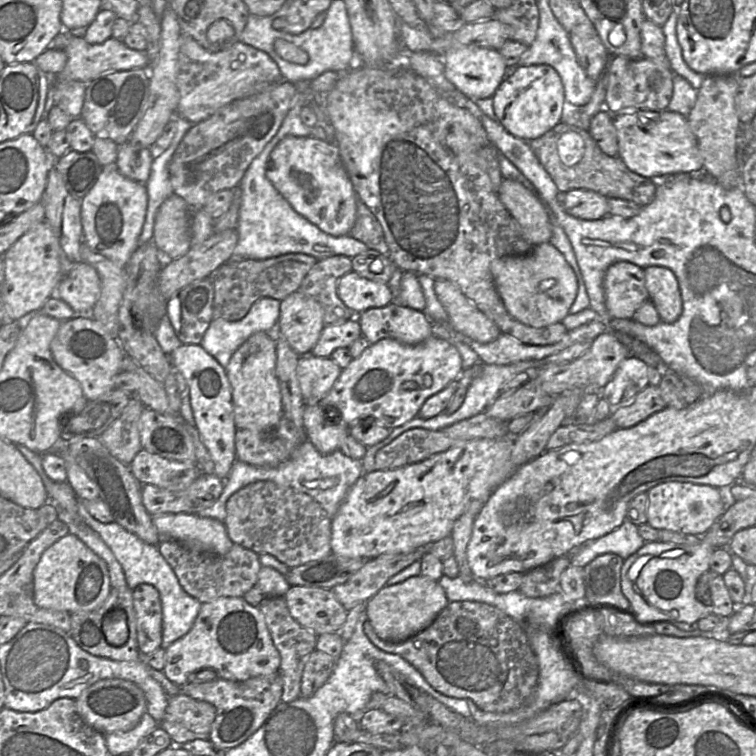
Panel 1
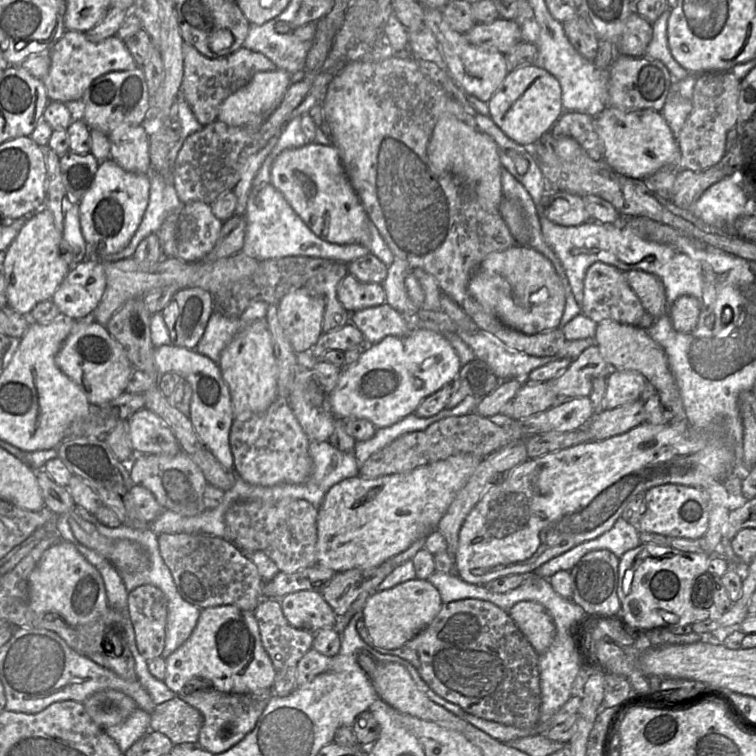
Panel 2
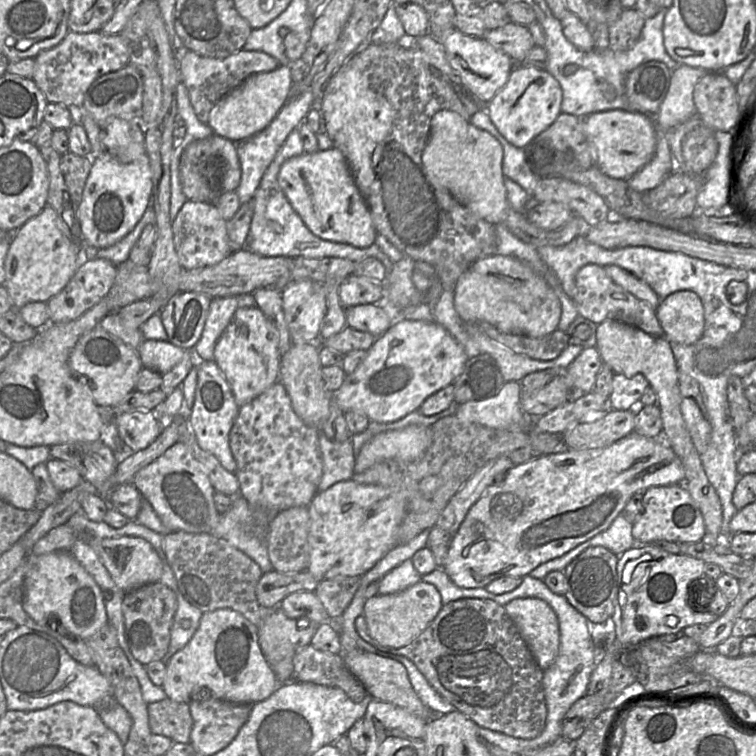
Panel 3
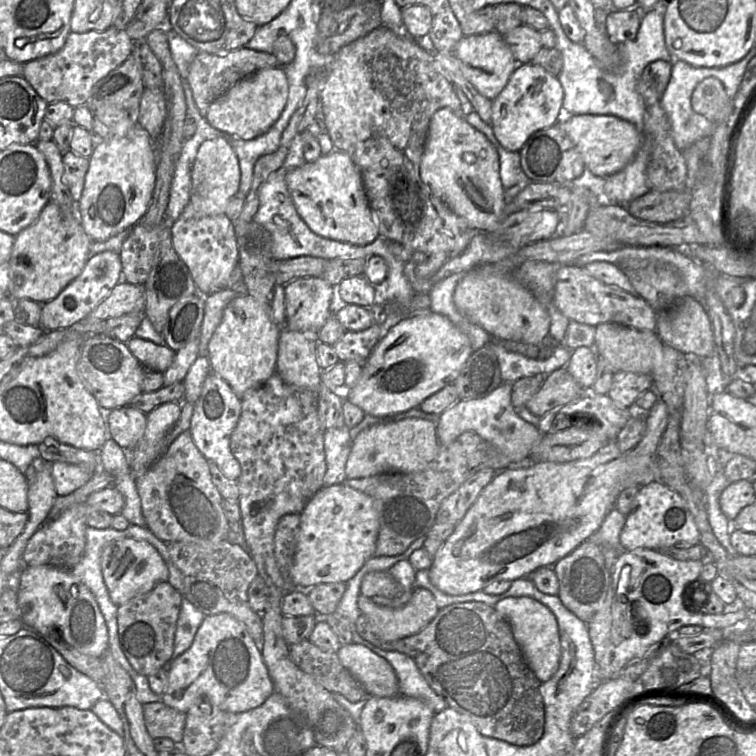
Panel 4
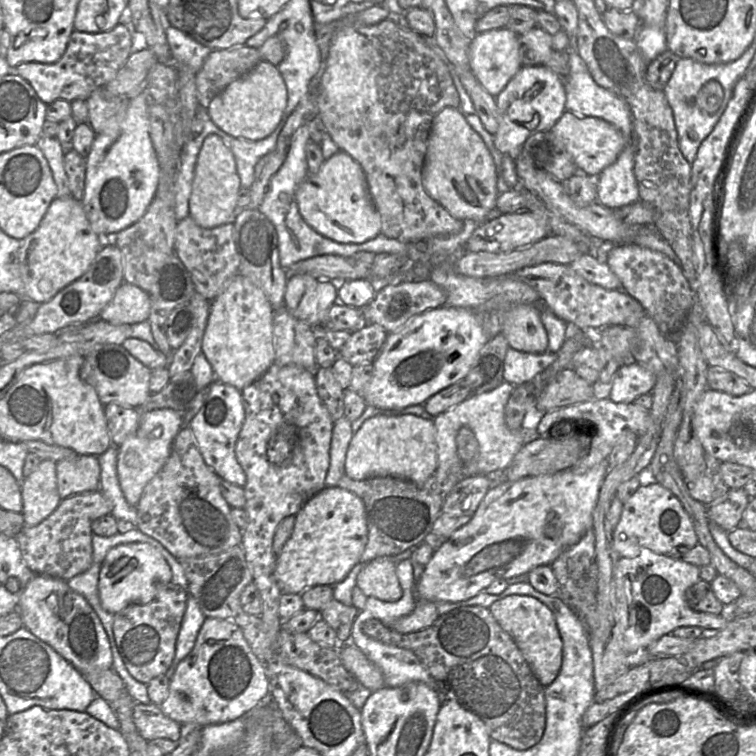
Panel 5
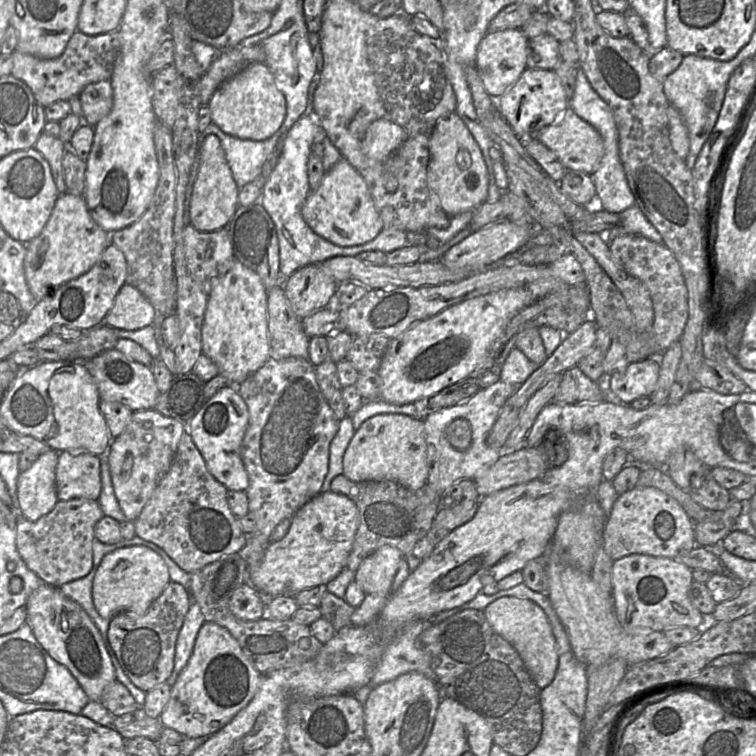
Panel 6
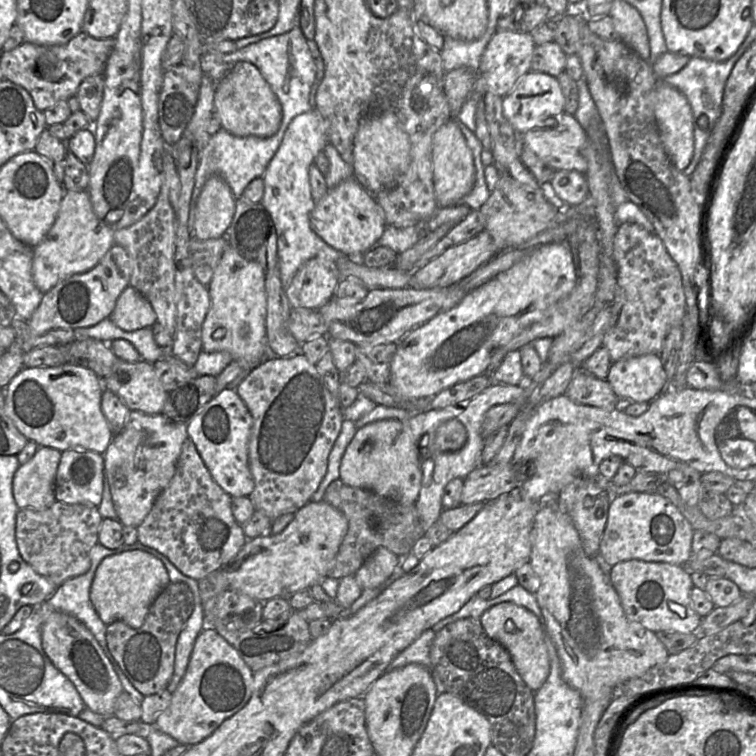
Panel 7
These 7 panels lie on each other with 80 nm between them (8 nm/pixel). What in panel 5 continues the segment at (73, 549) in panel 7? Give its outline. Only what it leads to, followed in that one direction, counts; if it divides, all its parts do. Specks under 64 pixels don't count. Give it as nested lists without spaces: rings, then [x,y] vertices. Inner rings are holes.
[[[100,490],[73,495],[61,500],[57,509],[34,527],[24,527],[17,535],[28,567],[39,575],[68,581],[85,572],[92,564],[92,528],[94,520],[111,514],[112,503]]]

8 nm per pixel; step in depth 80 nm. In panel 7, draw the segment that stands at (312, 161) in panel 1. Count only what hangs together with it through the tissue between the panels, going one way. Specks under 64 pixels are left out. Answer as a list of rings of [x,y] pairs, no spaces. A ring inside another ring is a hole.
[[[355,178],[346,179],[328,189],[315,203],[310,213],[310,224],[321,239],[346,256],[363,256],[377,243],[386,228],[384,215],[373,194]]]

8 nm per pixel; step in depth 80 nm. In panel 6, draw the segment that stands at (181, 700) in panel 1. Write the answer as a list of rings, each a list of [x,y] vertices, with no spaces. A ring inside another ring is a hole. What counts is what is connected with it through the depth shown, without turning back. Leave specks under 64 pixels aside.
[[[140,706],[131,713],[116,717],[113,728],[125,740],[145,737],[152,741],[158,741],[164,727],[159,718],[149,717]]]

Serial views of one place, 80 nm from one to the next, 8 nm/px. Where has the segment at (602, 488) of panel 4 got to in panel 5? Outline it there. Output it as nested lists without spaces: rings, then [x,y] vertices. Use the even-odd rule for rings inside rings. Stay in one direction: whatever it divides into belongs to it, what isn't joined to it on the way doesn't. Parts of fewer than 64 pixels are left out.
[[[604,461],[582,474],[574,473],[569,468],[550,475],[496,482],[489,488],[470,521],[454,531],[433,552],[420,579],[415,583],[416,600],[434,603],[467,600],[484,592],[494,580],[508,580],[528,574],[539,565],[551,565],[564,550],[577,544],[589,529],[593,529],[593,511],[608,471],[607,462]]]

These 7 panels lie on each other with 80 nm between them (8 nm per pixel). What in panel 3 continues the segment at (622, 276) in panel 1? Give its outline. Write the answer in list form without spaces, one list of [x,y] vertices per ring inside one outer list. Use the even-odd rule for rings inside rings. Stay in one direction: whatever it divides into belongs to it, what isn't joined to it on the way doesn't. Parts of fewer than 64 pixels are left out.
[[[587,264],[579,269],[575,276],[575,294],[572,300],[578,315],[597,325],[604,320],[615,320],[637,327],[651,336],[664,336],[655,309],[616,284],[601,265]]]

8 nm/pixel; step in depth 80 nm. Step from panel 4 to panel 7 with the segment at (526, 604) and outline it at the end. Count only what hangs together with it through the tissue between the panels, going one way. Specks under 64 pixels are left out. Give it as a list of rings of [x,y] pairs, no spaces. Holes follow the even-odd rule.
[[[501,602],[484,611],[480,622],[488,637],[508,651],[524,683],[533,692],[541,688],[550,672],[547,636],[542,620],[528,609],[513,602]]]

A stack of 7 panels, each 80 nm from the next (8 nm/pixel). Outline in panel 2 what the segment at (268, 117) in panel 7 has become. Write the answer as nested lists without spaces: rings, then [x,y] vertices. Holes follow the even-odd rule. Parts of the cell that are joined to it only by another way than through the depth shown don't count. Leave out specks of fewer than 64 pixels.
[[[283,69],[257,72],[246,85],[222,102],[217,119],[230,126],[243,126],[253,121],[260,121],[279,104],[290,84],[291,74]]]

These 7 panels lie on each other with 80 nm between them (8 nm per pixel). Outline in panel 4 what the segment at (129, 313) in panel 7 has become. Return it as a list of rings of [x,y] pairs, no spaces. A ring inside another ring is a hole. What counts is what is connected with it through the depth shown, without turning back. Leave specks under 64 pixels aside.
[[[121,280],[87,317],[107,320],[132,312],[144,312],[144,309],[144,287]]]

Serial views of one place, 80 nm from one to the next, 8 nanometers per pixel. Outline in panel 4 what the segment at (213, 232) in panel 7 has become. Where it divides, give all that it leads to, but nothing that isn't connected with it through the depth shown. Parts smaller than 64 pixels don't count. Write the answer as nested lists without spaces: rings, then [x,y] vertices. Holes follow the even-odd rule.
[[[222,137],[205,140],[199,147],[192,171],[190,203],[206,215],[225,214],[230,199],[239,191],[241,171],[232,146]]]

